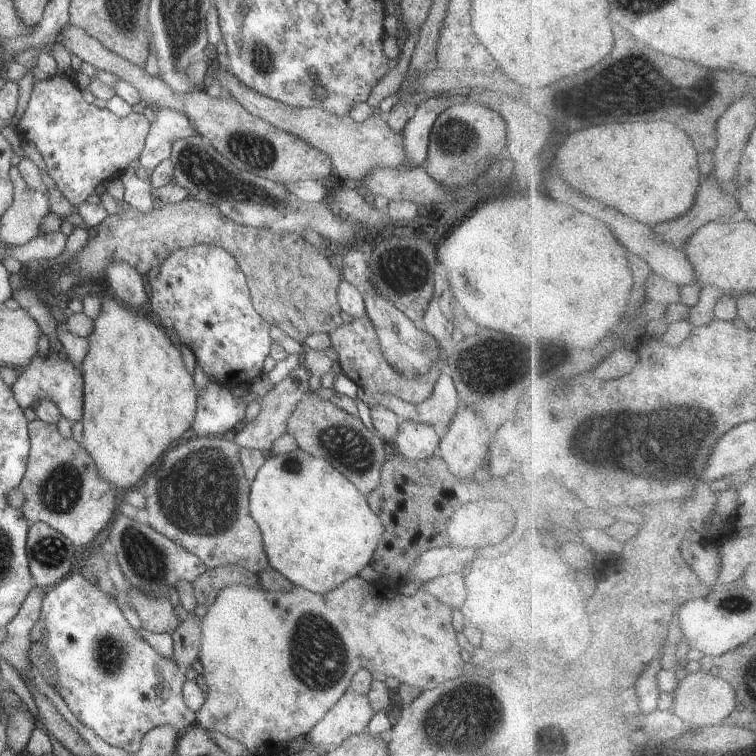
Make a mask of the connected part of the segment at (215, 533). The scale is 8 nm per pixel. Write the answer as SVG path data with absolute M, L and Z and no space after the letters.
M215 435L188 439L165 452L163 460L150 470L141 487L146 495L147 522L154 530L196 554L208 569L222 565L238 565L259 574L260 571L268 569L270 564L260 527L250 518L251 488L239 457L241 449L235 441Z

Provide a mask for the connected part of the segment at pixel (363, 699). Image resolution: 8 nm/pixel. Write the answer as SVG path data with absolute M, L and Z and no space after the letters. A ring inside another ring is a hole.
M348 690L312 727L312 744L327 749L340 747L349 736L366 732L375 713L367 695Z

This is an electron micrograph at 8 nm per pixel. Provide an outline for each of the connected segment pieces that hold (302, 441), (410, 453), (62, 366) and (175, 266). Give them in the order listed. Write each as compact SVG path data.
M308 391L287 419L287 432L296 439L299 448L327 458L362 494L367 495L381 485L381 468L387 461L384 449L386 436L374 432L374 428L367 428L359 416L354 417L349 412L336 408L329 400L325 401Z
M403 420L397 431L393 444L406 459L421 461L437 455L441 437L432 425Z
M64 350L49 353L47 356L34 355L32 360L19 370L17 380L11 389L16 402L22 408L35 409L39 405L40 396L47 396L71 423L75 423L83 417L83 370L81 366L77 367L68 358Z
M196 245L174 251L160 265L160 273L149 281L151 314L178 345L188 346L207 377L222 386L249 387L263 373L264 360L270 354L270 325L258 314L252 302L247 278L237 260L226 250Z

